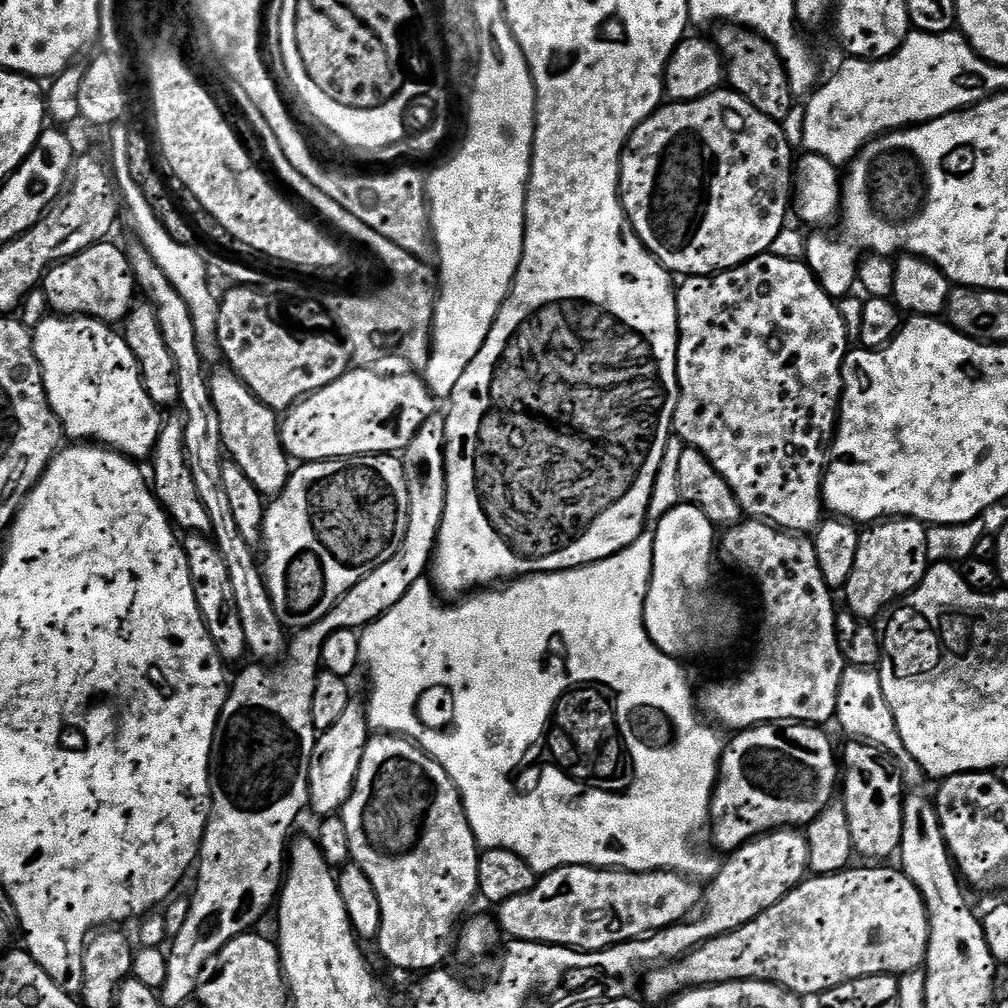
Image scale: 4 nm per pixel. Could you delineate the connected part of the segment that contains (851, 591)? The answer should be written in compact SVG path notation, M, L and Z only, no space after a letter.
M888 518L865 527L860 534L854 570L842 589L842 596L848 603L845 604L847 611L872 622L880 611L891 609L897 601L913 592L930 567L926 554L927 533L928 528L919 520L907 518Z

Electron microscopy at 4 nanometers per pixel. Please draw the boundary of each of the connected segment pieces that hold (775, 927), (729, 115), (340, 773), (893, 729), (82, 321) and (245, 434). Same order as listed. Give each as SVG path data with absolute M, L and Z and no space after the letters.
M849 866L843 872L835 872L829 876L809 875L797 888L790 890L790 894L786 894L786 898L782 898L782 902L774 902L774 906L770 906L770 910L762 910L762 914L758 914L758 918L746 922L746 926L742 926L733 932L722 934L718 938L710 938L705 944L699 944L695 950L688 952L680 960L674 960L662 968L649 971L642 980L642 992L644 988L644 993L642 993L643 999L649 1005L660 1004L663 1000L665 1002L671 1001L679 996L681 992L687 992L689 988L708 988L712 984L725 984L735 980L765 980L771 984L780 985L787 992L792 992L798 997L807 998L809 996L809 998L815 998L834 986L842 986L846 982L857 980L858 978L866 978L867 976L895 976L899 978L905 972L917 971L923 965L928 943L930 942L928 910L926 902L918 890L918 886L914 886L914 882L910 882L908 875L896 866L893 866L893 868L884 868L888 866L856 867Z
M717 90L697 100L678 100L665 103L646 122L642 122L628 140L624 153L620 155L620 201L624 213L632 224L632 229L645 244L648 251L668 269L680 278L689 276L715 276L717 272L725 272L727 268L737 268L756 256L763 256L771 249L774 238L786 226L784 220L790 216L790 201L793 199L794 153L788 136L775 120L766 118L762 110L754 110L746 98L731 90Z
M359 702L348 704L345 712L338 717L338 722L334 722L334 726L330 726L330 730L317 735L314 754L310 758L310 778L308 779L308 802L311 811L317 812L317 817L334 816L343 809L350 794L356 788L358 766L362 766L362 754L366 750L369 739L368 710L363 703L359 704Z
M845 667L842 682L839 684L835 719L848 732L847 735L876 744L895 757L904 774L904 782L907 787L912 788L922 782L925 783L924 771L918 766L918 762L915 762L914 756L910 754L898 732L893 711L890 710L885 694L882 693L880 675L877 671L869 668Z
M48 314L32 332L32 348L40 363L48 401L69 441L95 442L137 462L151 457L160 437L162 412L150 394L146 394L138 362L115 327L103 324L101 320L91 320L89 316Z
M220 366L216 373L214 371L211 373L208 389L214 398L214 410L218 410L224 451L230 457L231 463L240 467L242 474L246 474L246 478L250 478L250 482L254 482L254 486L258 486L258 490L263 496L275 498L286 486L290 475L290 457L280 441L280 420L277 413L262 402L258 402L258 398L254 398L254 394L250 394L248 387L227 366Z

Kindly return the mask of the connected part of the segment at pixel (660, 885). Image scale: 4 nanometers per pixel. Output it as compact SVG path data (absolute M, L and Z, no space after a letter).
M571 864L553 872L545 872L536 885L518 898L510 898L498 906L498 928L505 937L539 944L557 944L597 952L627 940L638 940L663 928L689 919L702 903L702 888L695 879L681 872L622 872L618 868L587 868Z

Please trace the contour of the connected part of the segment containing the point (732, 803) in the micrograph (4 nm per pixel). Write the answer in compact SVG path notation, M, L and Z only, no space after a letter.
M799 722L759 724L753 728L735 733L727 741L720 759L720 778L712 791L710 809L710 833L712 840L731 854L749 840L778 828L795 828L812 823L826 806L833 803L838 792L838 756L832 753L832 744L823 727Z

